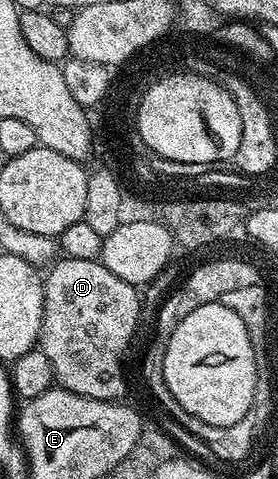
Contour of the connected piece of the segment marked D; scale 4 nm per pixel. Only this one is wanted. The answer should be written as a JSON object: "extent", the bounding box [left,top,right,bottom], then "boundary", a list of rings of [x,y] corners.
{"extent":[37,257,139,402],"boundary":[[[60,257],[49,267],[43,278],[43,319],[37,346],[49,356],[55,381],[62,389],[106,402],[117,402],[124,397],[127,382],[123,379],[122,358],[139,326],[139,294],[136,287],[121,280],[121,276],[113,276],[99,260]]]}

